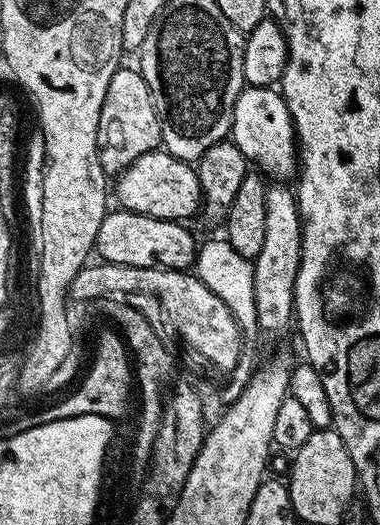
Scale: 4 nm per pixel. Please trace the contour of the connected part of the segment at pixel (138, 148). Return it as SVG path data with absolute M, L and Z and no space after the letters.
M121 68L109 80L109 92L105 92L105 104L99 117L99 159L108 176L118 176L137 159L161 146L161 128L153 100L145 80L138 69Z

